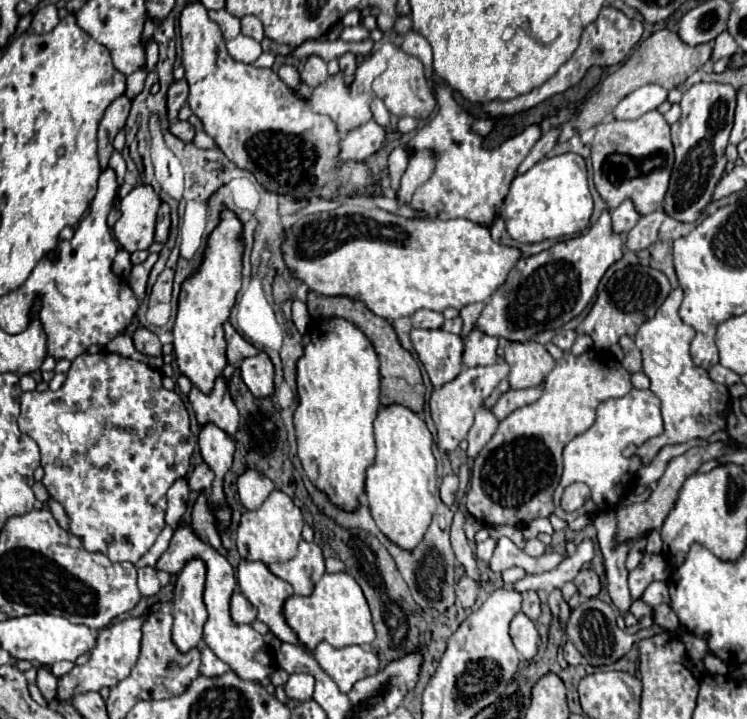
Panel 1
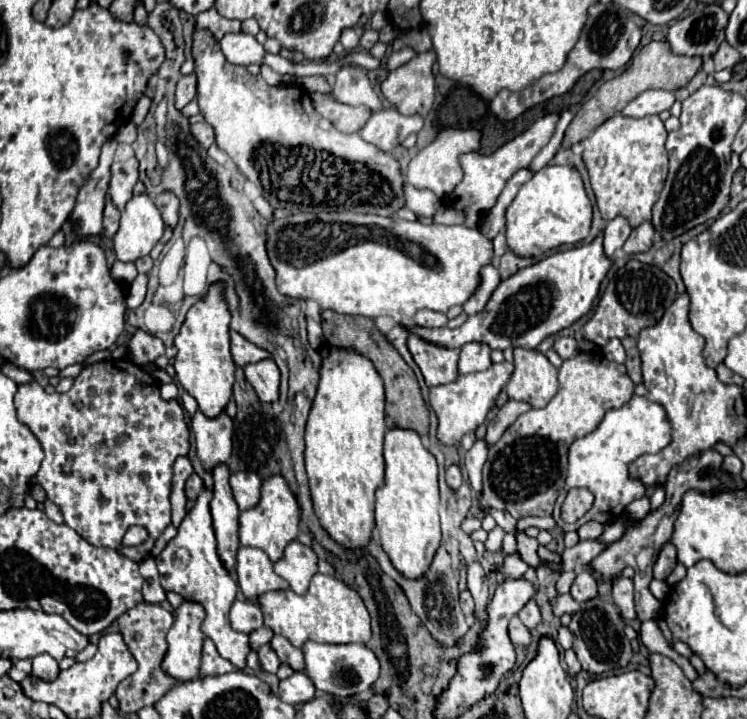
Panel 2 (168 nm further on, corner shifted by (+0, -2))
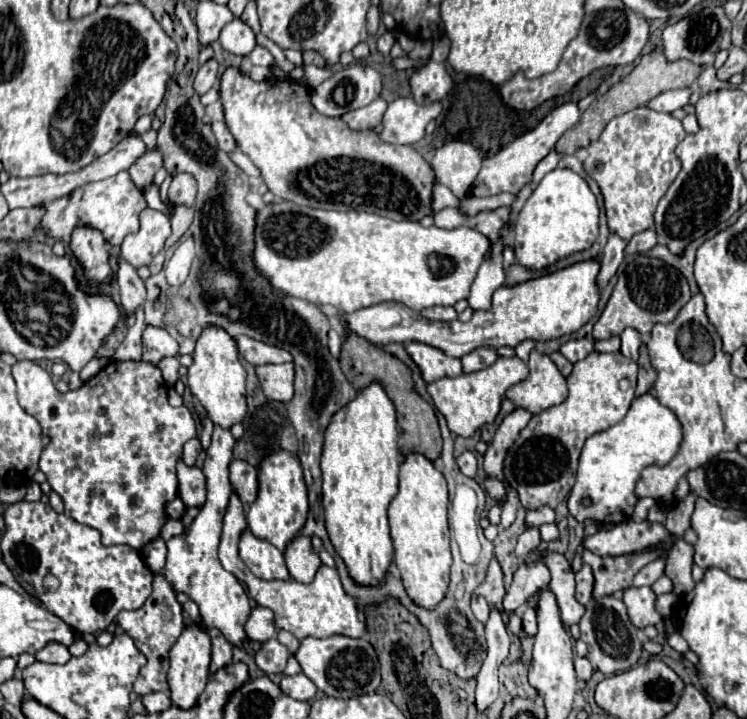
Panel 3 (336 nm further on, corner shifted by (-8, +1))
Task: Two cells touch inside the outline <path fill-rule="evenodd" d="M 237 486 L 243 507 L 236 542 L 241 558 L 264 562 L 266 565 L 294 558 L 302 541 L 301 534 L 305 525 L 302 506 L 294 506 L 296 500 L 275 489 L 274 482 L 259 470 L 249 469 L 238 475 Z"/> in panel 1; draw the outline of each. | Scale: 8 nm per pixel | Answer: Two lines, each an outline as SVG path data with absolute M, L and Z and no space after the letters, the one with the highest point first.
M249 469L238 475L237 491L243 510L256 510L274 491L274 482L259 470Z
M274 489L264 504L256 510L243 510L237 528L237 550L241 558L260 561L269 565L275 562L286 562L296 556L299 543L302 541L302 529L305 525L302 506L294 506L296 500Z

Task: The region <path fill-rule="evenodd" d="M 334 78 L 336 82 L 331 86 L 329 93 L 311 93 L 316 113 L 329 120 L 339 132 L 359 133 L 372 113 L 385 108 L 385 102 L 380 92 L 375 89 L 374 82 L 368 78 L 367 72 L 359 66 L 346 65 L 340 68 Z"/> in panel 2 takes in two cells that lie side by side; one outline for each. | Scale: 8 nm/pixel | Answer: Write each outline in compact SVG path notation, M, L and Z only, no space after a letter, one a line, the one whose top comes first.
M346 65L340 68L334 78L336 82L329 93L335 100L351 106L364 105L372 113L385 108L385 102L380 92L375 89L374 82L359 66Z
M311 93L314 108L319 116L329 120L339 132L359 133L369 120L372 111L364 105L351 106L335 100L330 93Z

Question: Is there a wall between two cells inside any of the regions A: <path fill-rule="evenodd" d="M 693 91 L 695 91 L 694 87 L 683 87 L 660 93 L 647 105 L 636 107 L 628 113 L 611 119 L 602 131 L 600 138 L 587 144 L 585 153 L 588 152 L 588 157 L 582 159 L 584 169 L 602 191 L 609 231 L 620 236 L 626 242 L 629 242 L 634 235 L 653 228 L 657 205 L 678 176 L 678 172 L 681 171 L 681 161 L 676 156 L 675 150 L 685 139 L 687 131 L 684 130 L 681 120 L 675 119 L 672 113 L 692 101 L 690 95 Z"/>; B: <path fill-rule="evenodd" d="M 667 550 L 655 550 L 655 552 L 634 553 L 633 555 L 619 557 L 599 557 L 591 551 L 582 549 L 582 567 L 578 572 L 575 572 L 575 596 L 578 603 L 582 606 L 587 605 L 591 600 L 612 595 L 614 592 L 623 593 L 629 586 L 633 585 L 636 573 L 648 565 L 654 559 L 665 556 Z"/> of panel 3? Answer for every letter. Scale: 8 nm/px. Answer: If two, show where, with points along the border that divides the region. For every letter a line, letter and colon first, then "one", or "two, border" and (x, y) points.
A: two, border (646, 106), (659, 111), (671, 114)
B: two, border (583, 564), (586, 564), (593, 574), (592, 599)

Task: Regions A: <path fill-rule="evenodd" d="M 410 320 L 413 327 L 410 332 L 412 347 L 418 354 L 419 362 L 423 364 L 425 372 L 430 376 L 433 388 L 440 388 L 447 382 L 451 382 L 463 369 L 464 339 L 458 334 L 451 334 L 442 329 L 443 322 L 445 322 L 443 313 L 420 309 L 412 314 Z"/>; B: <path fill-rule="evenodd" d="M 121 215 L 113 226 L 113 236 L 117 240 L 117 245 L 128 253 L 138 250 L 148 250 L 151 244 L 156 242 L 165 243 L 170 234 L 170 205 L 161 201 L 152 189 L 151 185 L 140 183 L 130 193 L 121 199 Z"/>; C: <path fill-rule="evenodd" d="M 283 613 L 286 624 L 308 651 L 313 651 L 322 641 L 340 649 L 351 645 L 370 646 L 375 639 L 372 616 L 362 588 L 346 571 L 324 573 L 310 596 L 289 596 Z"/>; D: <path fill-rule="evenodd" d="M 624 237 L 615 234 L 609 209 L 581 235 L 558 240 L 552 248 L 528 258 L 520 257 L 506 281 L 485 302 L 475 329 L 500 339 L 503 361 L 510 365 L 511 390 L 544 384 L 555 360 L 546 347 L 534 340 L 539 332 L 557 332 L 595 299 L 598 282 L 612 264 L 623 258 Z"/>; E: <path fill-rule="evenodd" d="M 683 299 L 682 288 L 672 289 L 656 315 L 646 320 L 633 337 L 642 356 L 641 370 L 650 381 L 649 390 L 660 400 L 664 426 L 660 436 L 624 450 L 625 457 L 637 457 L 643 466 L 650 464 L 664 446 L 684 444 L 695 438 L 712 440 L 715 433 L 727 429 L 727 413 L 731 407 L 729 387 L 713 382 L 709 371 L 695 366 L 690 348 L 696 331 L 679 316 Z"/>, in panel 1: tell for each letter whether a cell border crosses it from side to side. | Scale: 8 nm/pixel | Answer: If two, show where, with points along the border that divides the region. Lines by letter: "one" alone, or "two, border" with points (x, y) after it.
A: two, border (413, 328), (427, 328), (441, 328)
B: two, border (161, 201), (156, 214), (155, 240)
C: one
D: two, border (533, 339), (522, 342), (502, 341)
E: one

